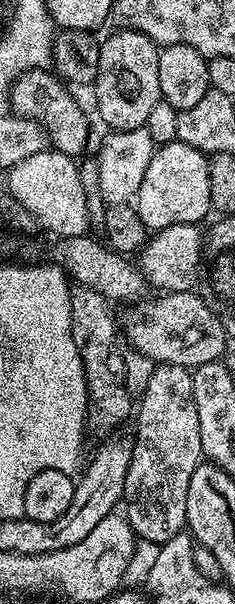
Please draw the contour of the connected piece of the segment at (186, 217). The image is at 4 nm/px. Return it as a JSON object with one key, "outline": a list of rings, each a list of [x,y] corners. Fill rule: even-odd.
{"outline":[[[179,141],[157,146],[134,200],[138,217],[142,217],[149,232],[155,233],[170,225],[199,224],[200,219],[210,215],[212,202],[208,161],[209,156],[205,152]]]}

